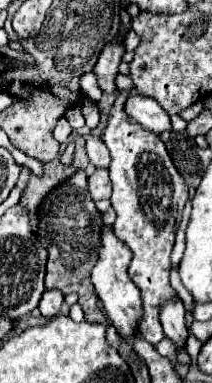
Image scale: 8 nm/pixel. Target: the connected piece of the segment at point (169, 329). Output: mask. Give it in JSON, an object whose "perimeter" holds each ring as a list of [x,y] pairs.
{"perimeter":[[[175,296],[171,300],[165,300],[163,306],[161,306],[161,312],[159,312],[159,320],[163,324],[163,332],[169,340],[175,342],[177,346],[177,354],[179,354],[179,362],[183,364],[189,364],[189,354],[185,350],[181,350],[185,346],[185,336],[189,336],[189,330],[185,326],[185,308],[183,308],[183,302]]]}

